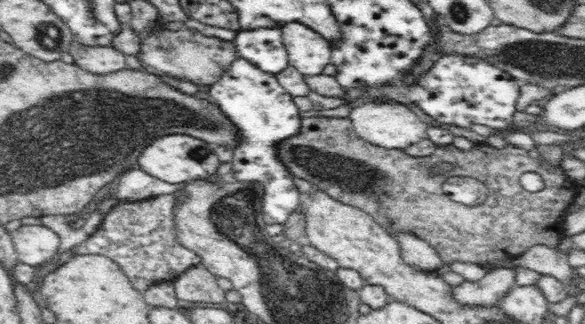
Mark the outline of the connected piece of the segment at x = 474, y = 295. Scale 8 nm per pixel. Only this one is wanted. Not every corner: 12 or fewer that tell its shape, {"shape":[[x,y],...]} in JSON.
{"shape":[[487,268],[480,281],[455,284],[466,305],[495,305],[517,287],[513,268]]}

